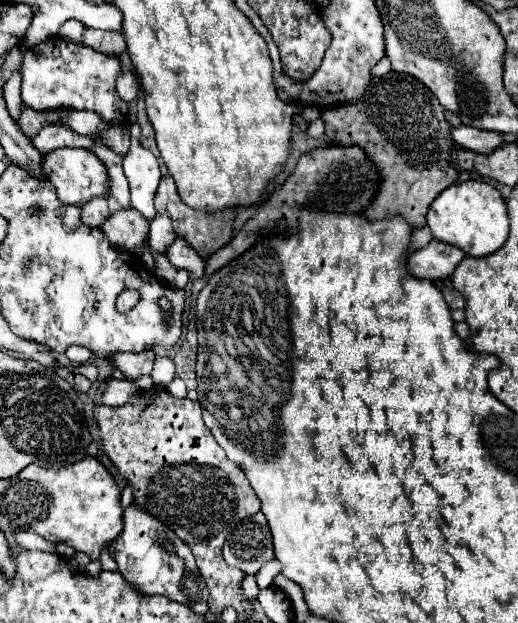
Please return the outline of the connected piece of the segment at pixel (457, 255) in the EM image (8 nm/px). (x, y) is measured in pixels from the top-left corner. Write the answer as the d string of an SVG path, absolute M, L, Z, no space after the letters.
M432 240L426 248L420 248L410 256L408 270L416 278L438 282L450 278L464 256L464 250L460 250L458 246Z

